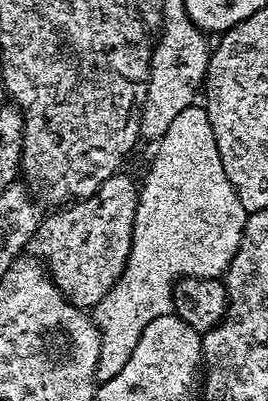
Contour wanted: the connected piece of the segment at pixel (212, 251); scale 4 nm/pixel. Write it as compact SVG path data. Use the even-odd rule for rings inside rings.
M192 105L182 110L170 122L169 129L155 148L155 160L147 171L147 180L142 180L139 188L129 261L117 285L113 285L113 289L109 289L109 293L105 293L105 297L101 297L99 304L93 308L93 318L101 337L101 353L95 374L99 383L117 377L117 373L125 369L125 361L129 361L133 349L137 349L137 341L141 341L141 333L149 321L172 314L171 289L176 281L185 277L217 279L226 272L241 245L243 226L247 224L249 213L241 205L229 177L225 177L206 106Z

